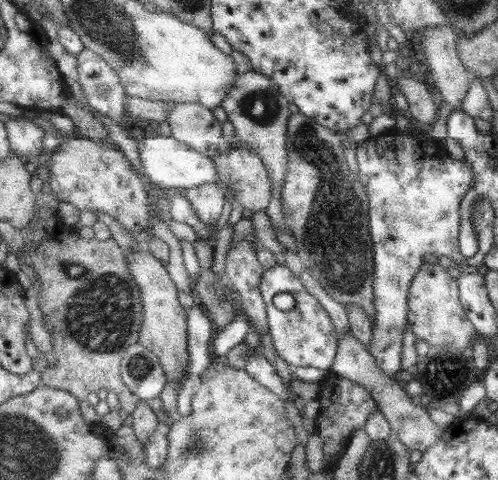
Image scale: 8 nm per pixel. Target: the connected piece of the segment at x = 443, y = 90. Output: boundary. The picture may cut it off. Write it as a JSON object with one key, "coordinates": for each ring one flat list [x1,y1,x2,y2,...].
{"coordinates":[[450,24,444,26,426,26,422,30,425,38,420,44,426,55,426,66,429,70,429,84,432,89,436,89,440,96,440,101,447,103,450,108,461,110,463,100,468,95,472,74,462,66,462,59,456,50,456,40,458,36]]}

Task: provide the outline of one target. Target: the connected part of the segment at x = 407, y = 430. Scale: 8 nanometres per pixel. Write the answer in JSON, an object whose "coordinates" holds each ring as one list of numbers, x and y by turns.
{"coordinates":[[350,330,338,339,338,350,330,370,334,371,335,374,340,374,340,377,344,376,351,382,366,387,372,393,372,397,376,399,378,409,389,422,393,434,404,446,411,450,418,449,424,452,434,445,444,430,430,419,425,408,413,402,413,398,404,388,402,379,387,378,376,364,374,357,369,353,369,349,366,349,362,345,362,341,358,340,358,337,354,336]]}

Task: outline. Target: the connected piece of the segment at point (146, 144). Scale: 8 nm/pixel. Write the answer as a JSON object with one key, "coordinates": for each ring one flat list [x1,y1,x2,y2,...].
{"coordinates":[[149,132,139,143,142,170,150,182,169,189,191,189,202,184,220,184,216,175,213,160,193,150,188,144,177,140,174,136,161,136,157,132]]}

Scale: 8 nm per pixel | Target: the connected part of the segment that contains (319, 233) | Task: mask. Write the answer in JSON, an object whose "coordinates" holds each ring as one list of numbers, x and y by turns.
{"coordinates":[[292,114,288,122,288,175,282,190,282,207,286,213,286,225,296,236,298,256,302,264,310,270,310,274,320,281,328,295,344,305,348,310,350,305,360,305,370,317,374,327,376,310,374,310,374,254,373,241,369,232,369,202,364,186,359,176,354,174,345,160,338,132,317,124,313,118,302,114]]}

